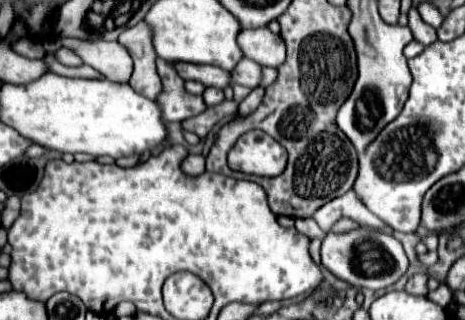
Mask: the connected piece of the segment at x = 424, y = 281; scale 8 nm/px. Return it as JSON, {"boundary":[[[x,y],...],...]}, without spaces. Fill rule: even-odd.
{"boundary":[[[414,274],[414,276],[408,280],[406,290],[408,290],[410,294],[426,296],[426,294],[428,294],[428,276],[426,276],[426,274]]]}

